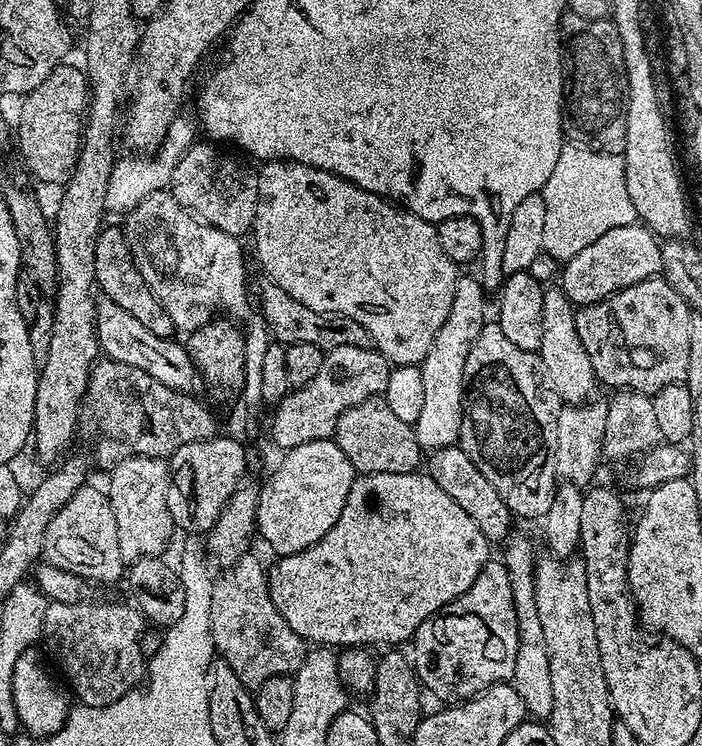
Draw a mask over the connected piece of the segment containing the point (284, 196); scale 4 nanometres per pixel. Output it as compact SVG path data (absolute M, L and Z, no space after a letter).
M269 160L261 163L258 168L260 185L258 186L258 210L252 223L251 239L256 239L256 260L264 267L267 279L274 281L290 298L298 298L302 306L306 306L315 312L326 312L346 318L354 318L370 334L372 343L377 352L381 352L388 359L389 365L401 364L421 365L426 354L446 318L450 314L450 306L454 302L456 284L458 281L458 268L446 255L440 241L437 225L430 220L424 220L414 215L403 206L397 206L389 202L383 196L377 196L375 192L368 192L365 188L358 187L332 172L321 168L311 168L308 164L300 164L297 160Z

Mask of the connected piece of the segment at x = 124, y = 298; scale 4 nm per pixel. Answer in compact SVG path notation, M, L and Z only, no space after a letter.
M105 227L96 239L94 250L95 283L104 287L103 295L113 300L122 310L130 310L146 330L151 330L159 336L171 337L174 329L170 314L160 304L159 300L148 290L148 285L141 279L137 261L134 259L134 252L128 249L128 240L116 228Z

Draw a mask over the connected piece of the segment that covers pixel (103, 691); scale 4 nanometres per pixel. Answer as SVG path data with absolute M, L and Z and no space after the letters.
M53 600L45 611L43 643L48 643L81 705L105 708L145 679L146 652L144 656L140 639L146 621L139 608L128 604L71 604Z

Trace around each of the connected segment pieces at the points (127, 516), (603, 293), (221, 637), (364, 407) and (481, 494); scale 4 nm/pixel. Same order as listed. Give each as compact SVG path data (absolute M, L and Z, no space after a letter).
M132 456L111 469L109 476L106 493L114 510L114 522L118 522L118 550L122 550L125 565L132 565L142 556L160 556L174 533L168 509L169 465L154 456Z
M643 223L614 226L614 230L606 230L602 238L590 242L586 250L578 250L578 254L574 254L574 258L563 265L564 293L576 306L598 304L607 300L626 286L634 286L657 275L664 262L661 249L661 241Z
M245 554L232 567L229 567L224 577L217 579L212 585L212 601L210 602L210 626L212 627L212 646L219 659L238 674L238 678L249 689L259 689L261 684L275 676L291 677L302 666L306 655L306 641L294 632L282 618L272 599L270 576L264 573L264 564L253 554Z
M382 398L364 400L358 406L350 406L338 418L336 423L336 445L350 458L357 473L370 474L402 474L415 472L421 467L422 449L414 435L413 425L402 422L394 410Z
M455 444L448 448L437 449L431 456L433 457L430 460L428 474L432 480L436 481L438 486L441 486L442 490L453 498L454 502L458 502L458 506L462 506L462 510L466 510L466 514L470 514L470 518L474 518L478 530L482 530L482 534L488 541L507 541L510 536L508 531L511 530L512 523L514 523L513 514L506 506L505 500L494 489L493 484L465 454L464 449Z

